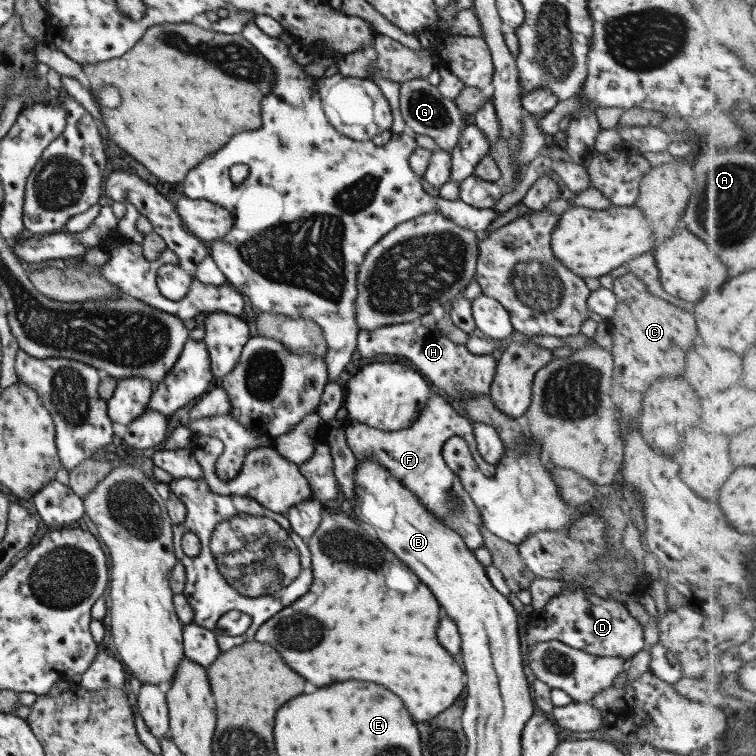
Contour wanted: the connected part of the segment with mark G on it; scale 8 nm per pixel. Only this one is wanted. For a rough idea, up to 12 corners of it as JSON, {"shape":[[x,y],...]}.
{"shape":[[426,78],[398,85],[406,129],[451,154],[463,114]]}

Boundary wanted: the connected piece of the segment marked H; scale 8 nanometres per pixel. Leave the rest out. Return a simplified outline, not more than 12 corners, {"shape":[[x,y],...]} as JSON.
{"shape":[[463,291],[429,330],[416,321],[361,330],[356,352],[405,358],[461,396],[486,396],[491,354],[464,347],[475,328]]}

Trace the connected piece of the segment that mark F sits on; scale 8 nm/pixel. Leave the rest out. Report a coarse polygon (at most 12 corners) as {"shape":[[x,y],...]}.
{"shape":[[432,394],[409,427],[353,419],[356,462],[379,462],[467,550],[484,546],[480,513],[441,456],[465,440],[483,476],[471,421]]}

